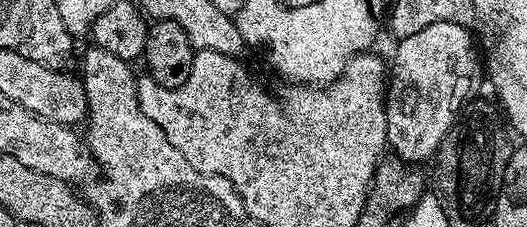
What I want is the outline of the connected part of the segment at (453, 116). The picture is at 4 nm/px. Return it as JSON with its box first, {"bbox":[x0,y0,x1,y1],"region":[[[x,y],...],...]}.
{"bbox":[385,21,479,165],"region":[[[447,21],[431,24],[419,33],[400,40],[396,45],[397,52],[394,53],[393,63],[391,59],[391,66],[387,71],[385,93],[387,147],[396,158],[405,163],[421,165],[424,164],[424,159],[429,161],[436,156],[442,141],[457,122],[463,104],[470,98],[469,90],[473,87],[473,74],[479,71],[479,55],[475,50],[475,39],[470,28]]]}

